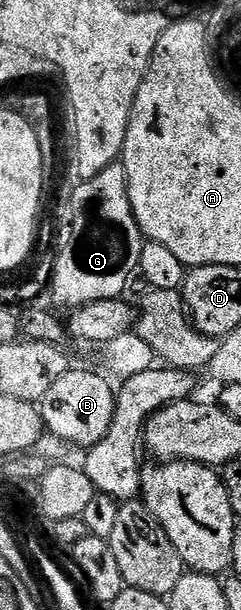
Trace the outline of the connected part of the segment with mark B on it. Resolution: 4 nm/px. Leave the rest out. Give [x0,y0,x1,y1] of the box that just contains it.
[39,370,116,449]

